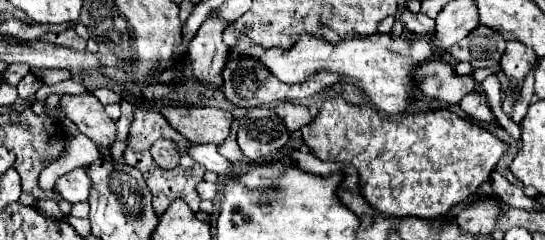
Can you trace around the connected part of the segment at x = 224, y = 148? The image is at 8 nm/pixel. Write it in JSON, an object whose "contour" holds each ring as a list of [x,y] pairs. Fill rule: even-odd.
{"contour":[[[231,129],[231,134],[227,136],[227,140],[219,146],[219,154],[225,156],[231,164],[241,162],[243,160],[243,152],[237,148],[236,131]]]}

